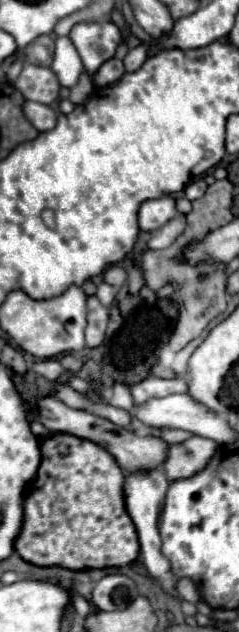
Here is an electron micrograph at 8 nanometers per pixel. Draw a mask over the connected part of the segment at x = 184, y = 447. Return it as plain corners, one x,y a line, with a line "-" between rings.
191,436
189,440
171,446
169,460
163,470
169,480
181,480
193,476
195,472
201,472
207,466
207,462
217,452
217,448
219,446
213,440

